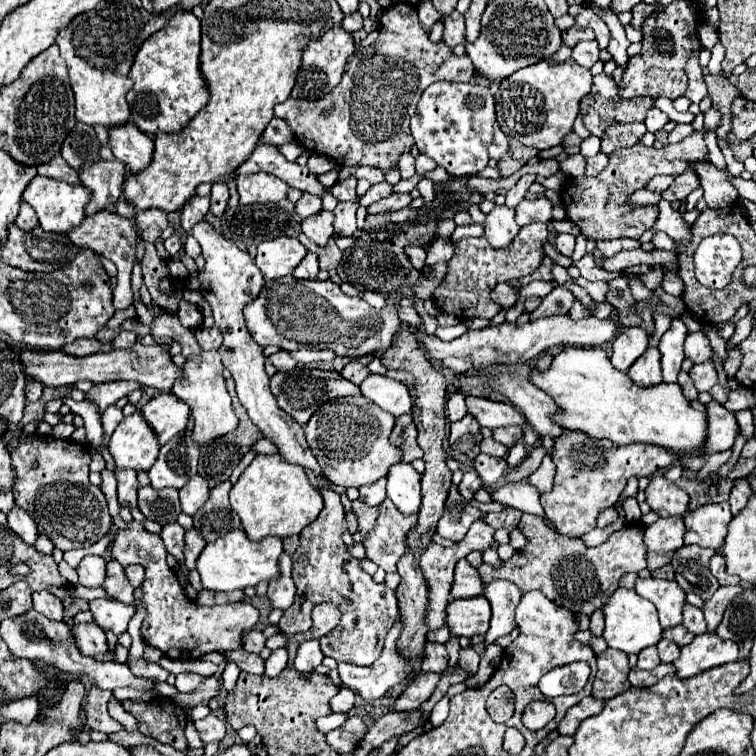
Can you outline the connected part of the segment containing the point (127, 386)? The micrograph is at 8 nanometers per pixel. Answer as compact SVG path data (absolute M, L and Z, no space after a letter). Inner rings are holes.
M113 381L113 383L101 383L101 385L93 385L87 393L85 399L95 403L99 407L99 411L103 413L109 405L117 403L121 397L127 397L133 389L137 389L139 383L129 383L129 381Z

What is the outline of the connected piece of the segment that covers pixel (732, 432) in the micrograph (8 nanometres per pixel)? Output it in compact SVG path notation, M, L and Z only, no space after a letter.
M709 401L705 405L705 415L707 415L707 437L703 453L711 455L733 447L735 435L739 433L739 423L735 415L715 401Z

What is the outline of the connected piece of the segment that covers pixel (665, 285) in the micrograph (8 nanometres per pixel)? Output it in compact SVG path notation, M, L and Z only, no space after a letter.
M668 271L664 274L661 287L675 297L681 297L684 289L683 281L676 272Z

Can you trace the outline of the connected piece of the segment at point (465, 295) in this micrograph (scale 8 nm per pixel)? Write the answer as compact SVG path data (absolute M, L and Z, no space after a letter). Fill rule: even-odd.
M533 223L525 225L519 235L513 239L509 247L493 249L485 235L481 237L465 237L455 245L455 253L447 263L447 273L441 281L441 285L433 293L435 305L445 311L453 313L459 319L471 319L471 317L483 317L493 319L499 313L499 307L491 301L491 291L500 282L508 282L519 279L525 275L531 275L543 261L545 251L543 245L549 241L549 231L545 223Z

